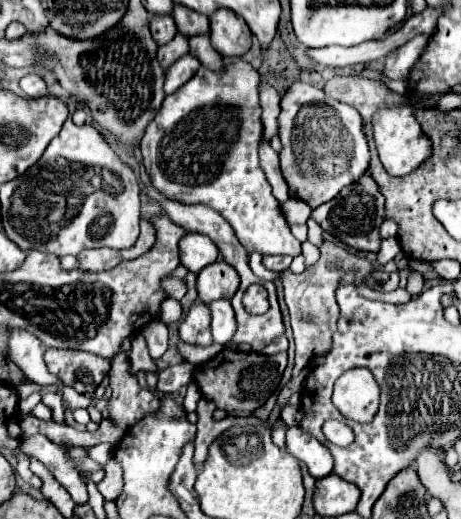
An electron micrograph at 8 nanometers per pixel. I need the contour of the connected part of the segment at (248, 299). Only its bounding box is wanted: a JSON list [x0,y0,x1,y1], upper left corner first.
[243,284,269,314]

